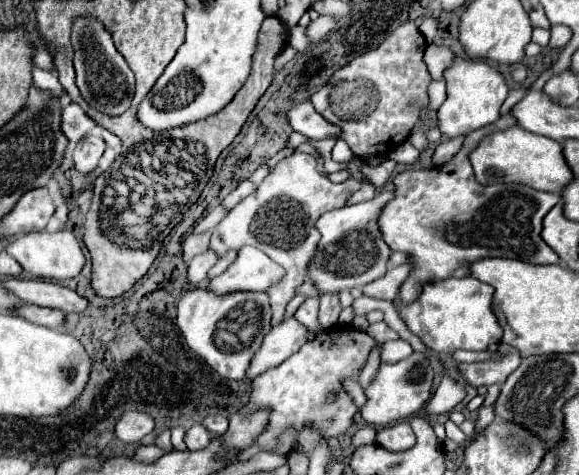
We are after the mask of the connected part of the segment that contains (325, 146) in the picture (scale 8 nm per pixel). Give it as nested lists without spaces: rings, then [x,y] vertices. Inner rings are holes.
[[[332,138],[323,140],[309,139],[309,145],[313,145],[313,149],[315,149],[317,153],[321,153],[321,155],[323,155],[324,169],[328,173],[332,173],[332,162],[329,162],[329,157],[336,141],[337,140]]]

